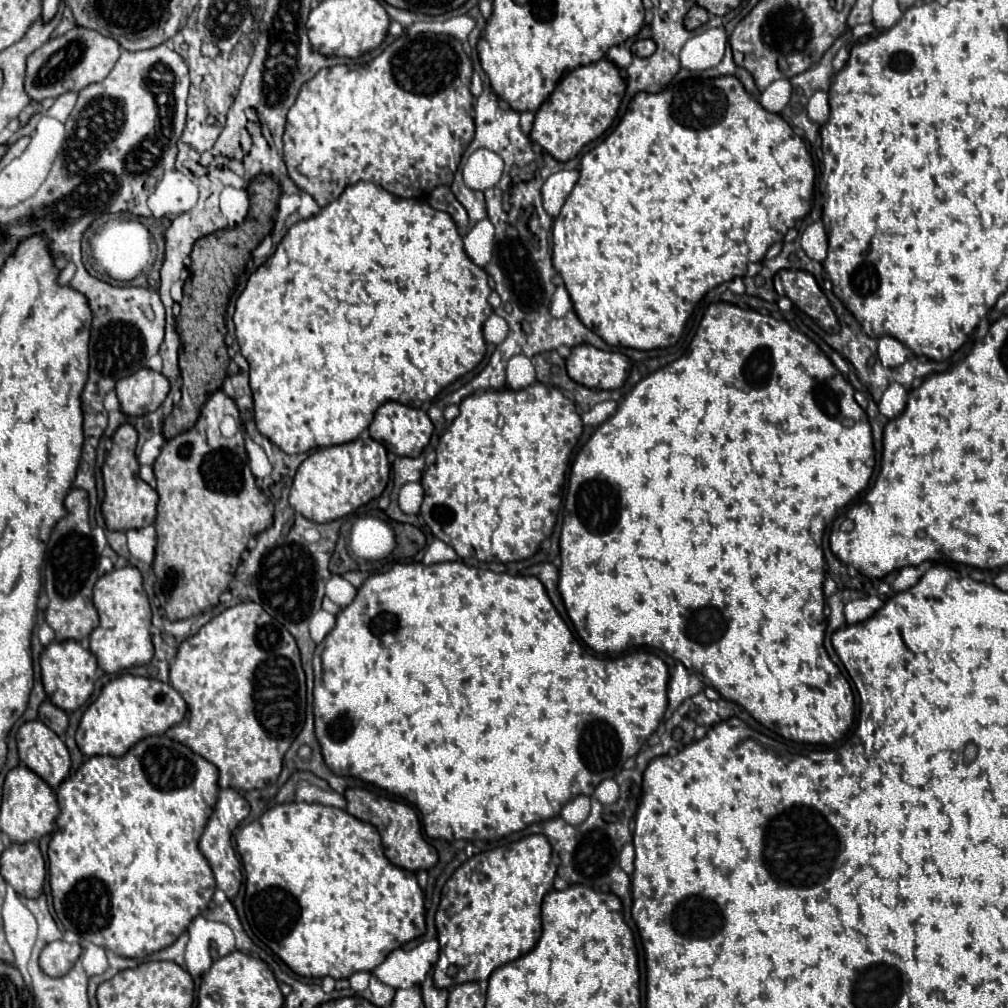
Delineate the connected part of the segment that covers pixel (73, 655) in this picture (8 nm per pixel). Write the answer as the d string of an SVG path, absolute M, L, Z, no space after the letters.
M62 641L48 645L40 657L40 667L46 695L62 711L76 711L90 699L94 691L94 675L98 665L96 657L88 649L84 649L78 641Z

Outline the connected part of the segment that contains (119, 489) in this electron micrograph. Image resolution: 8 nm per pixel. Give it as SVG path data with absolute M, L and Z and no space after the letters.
M120 425L118 431L112 437L112 449L106 457L106 463L102 467L102 477L104 477L104 503L102 503L102 513L106 519L106 527L110 531L130 531L130 529L142 529L148 527L156 521L156 505L158 505L158 493L144 483L138 477L138 461L136 461L136 439L138 433L132 425Z

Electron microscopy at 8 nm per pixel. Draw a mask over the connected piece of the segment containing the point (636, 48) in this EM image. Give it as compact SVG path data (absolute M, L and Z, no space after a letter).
M640 39L632 45L632 53L636 57L650 57L656 51L656 43L652 39Z

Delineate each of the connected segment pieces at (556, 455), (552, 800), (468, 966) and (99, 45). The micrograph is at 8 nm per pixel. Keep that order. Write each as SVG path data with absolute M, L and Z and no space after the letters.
M532 383L526 389L520 391L512 391L512 389L498 389L498 391L482 391L478 395L470 395L460 403L460 415L452 421L452 425L444 431L444 435L440 437L438 443L438 451L436 451L436 461L424 471L422 477L422 487L424 487L424 503L420 509L420 517L426 521L426 525L430 527L430 531L434 533L434 537L446 541L446 545L454 547L454 551L462 557L474 557L478 561L524 561L528 557L532 557L540 543L552 533L554 525L556 525L556 517L558 517L558 509L560 509L560 487L564 485L566 479L566 469L568 469L568 461L570 455L578 443L582 435L582 419L576 413L576 405L572 399L568 399L560 389L556 387L546 387L544 383Z
M462 561L452 563L398 563L386 573L368 577L358 589L356 599L344 607L334 629L314 651L314 721L316 737L322 747L326 765L336 775L354 777L386 789L392 795L404 797L420 813L424 831L430 839L466 839L466 841L492 841L504 835L522 831L524 827L560 815L562 807L576 795L592 795L604 781L622 771L626 759L634 757L648 737L658 729L668 697L668 667L652 655L642 653L600 659L588 653L570 633L564 619L552 605L544 585L534 576L494 573L488 569L470 567Z
M528 835L508 847L496 847L468 859L442 889L442 901L436 913L440 957L434 965L434 985L450 989L466 981L486 981L496 967L528 953L542 933L540 905L542 897L550 891L550 883L554 883L556 869L556 857L544 835Z
M74 27L68 33L46 41L38 51L34 51L28 57L26 67L26 93L42 101L46 97L60 97L66 91L82 91L86 85L106 79L106 75L112 71L120 57L122 49L120 43L112 37L104 37L102 33L86 27Z

